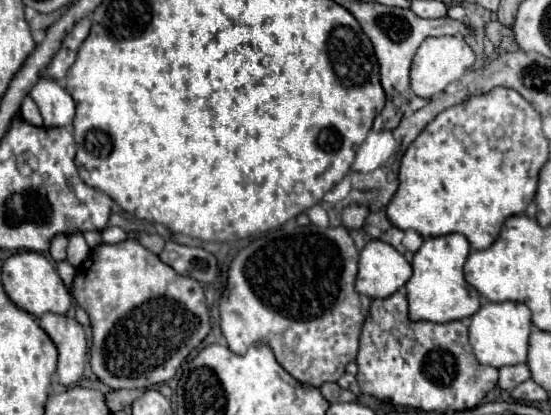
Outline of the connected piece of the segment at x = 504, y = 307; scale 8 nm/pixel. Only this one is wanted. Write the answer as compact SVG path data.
M501 302L481 306L469 324L469 342L479 362L501 368L515 366L527 360L527 346L531 334L531 310L521 302Z

